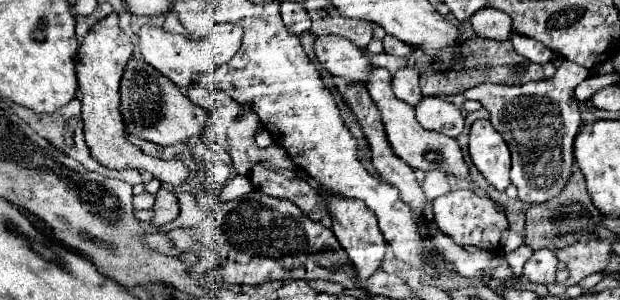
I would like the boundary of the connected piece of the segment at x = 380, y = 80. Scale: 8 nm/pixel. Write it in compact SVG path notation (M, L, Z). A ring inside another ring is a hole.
M374 66L368 72L366 88L368 88L374 104L378 106L378 110L382 114L382 124L384 124L384 130L386 130L386 138L388 138L394 154L414 170L416 168L418 170L442 170L446 174L468 176L468 168L464 164L458 142L454 138L448 138L448 136L440 134L440 132L432 132L432 130L422 128L414 118L414 108L410 104L406 104L404 100L394 96L394 92L390 88L390 80L392 78L390 78L390 72L386 68Z

